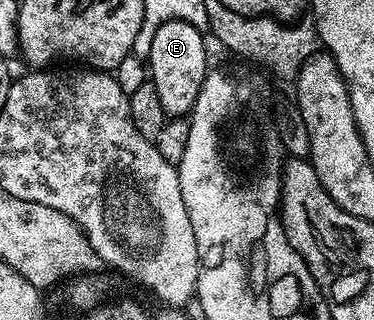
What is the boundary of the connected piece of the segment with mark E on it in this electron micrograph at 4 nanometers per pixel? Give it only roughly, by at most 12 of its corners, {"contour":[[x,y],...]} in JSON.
{"contour":[[186,21],[153,35],[148,80],[167,117],[189,117],[208,71]]}

